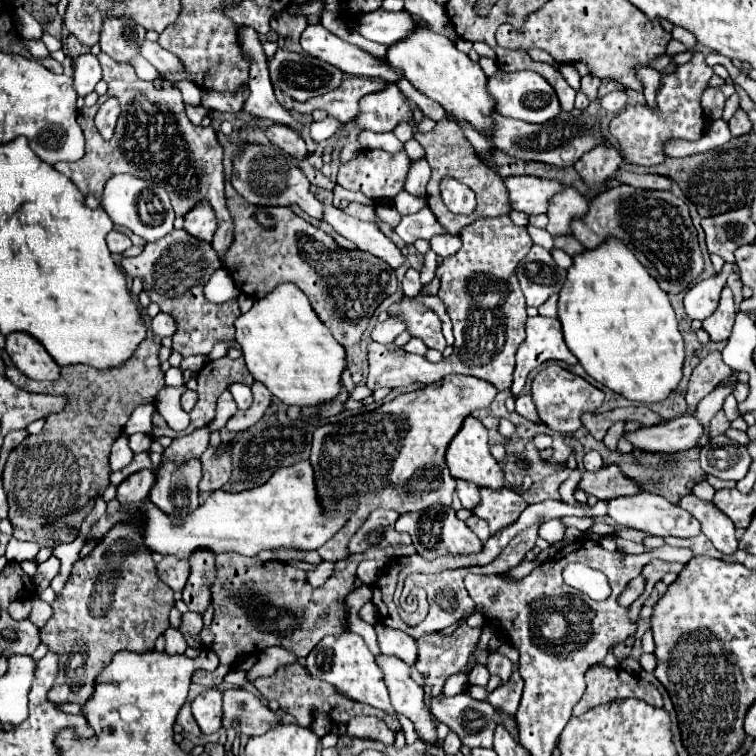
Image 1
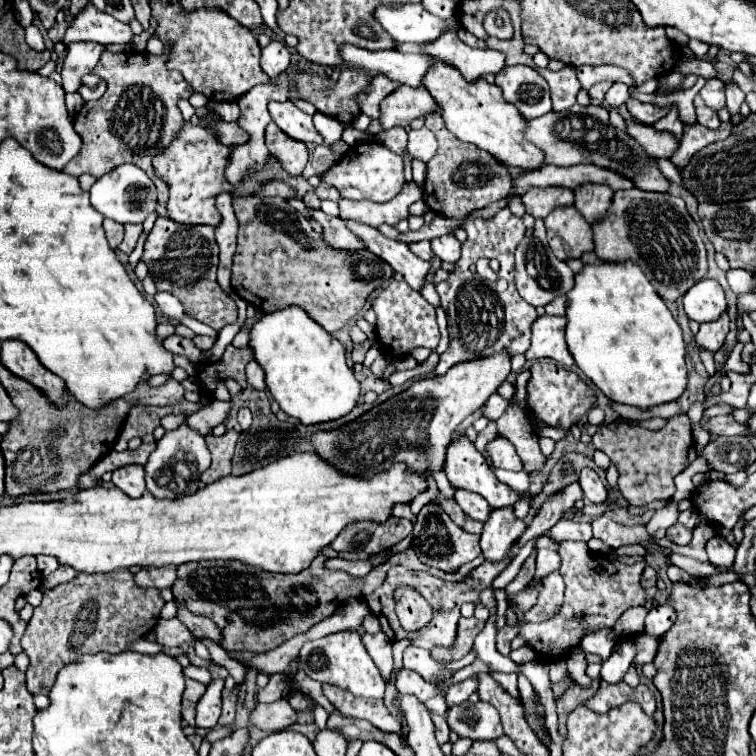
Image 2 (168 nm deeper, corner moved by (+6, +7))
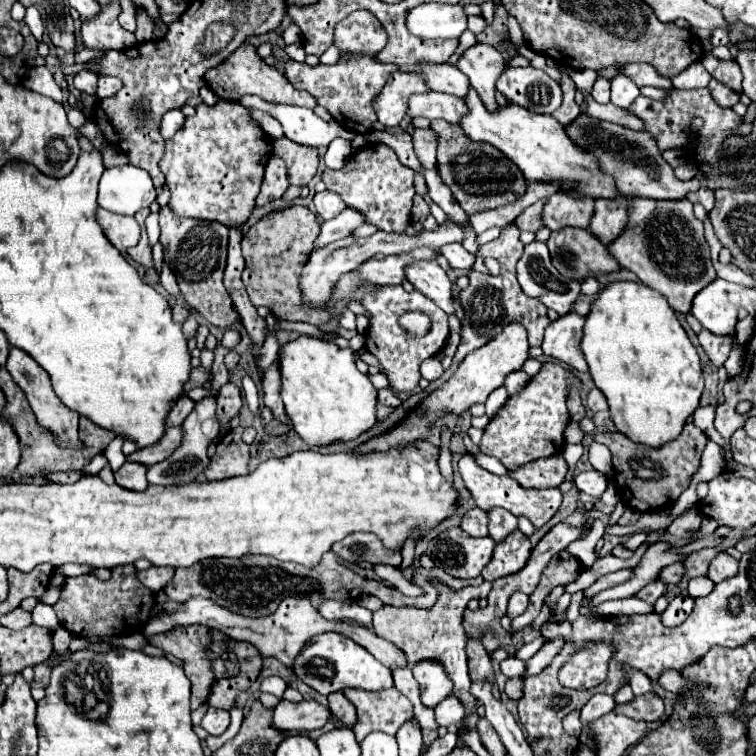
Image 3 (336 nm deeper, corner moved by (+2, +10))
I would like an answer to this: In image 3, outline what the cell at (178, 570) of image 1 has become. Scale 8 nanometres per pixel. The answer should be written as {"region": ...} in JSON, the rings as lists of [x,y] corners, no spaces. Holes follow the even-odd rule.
{"region":[[[150,567],[146,571],[138,571],[138,579],[142,585],[146,585],[150,591],[160,591],[164,585],[172,579],[174,569],[164,569],[164,567]]]}

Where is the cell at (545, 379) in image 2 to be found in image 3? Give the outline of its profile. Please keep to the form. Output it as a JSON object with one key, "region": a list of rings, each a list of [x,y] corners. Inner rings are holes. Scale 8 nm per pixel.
{"region":[[[542,363],[542,369],[528,381],[524,391],[510,397],[486,425],[480,451],[500,459],[508,471],[514,471],[538,457],[560,453],[564,445],[562,433],[570,421],[566,397],[572,389],[582,389],[582,381],[572,371],[562,369],[558,363]]]}

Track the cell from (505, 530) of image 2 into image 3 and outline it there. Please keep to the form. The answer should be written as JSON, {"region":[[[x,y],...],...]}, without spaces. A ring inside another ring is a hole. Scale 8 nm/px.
{"region":[[[516,529],[516,533],[510,533],[504,541],[500,541],[500,545],[494,547],[492,561],[484,567],[482,577],[488,581],[494,581],[498,577],[520,571],[530,551],[532,551],[530,539],[520,529]]]}

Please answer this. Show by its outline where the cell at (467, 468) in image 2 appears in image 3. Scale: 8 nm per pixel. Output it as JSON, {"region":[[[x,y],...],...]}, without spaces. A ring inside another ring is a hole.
{"region":[[[464,453],[462,459],[458,461],[458,469],[460,469],[460,475],[464,479],[464,485],[466,489],[472,493],[472,499],[476,501],[476,505],[484,511],[492,509],[492,507],[504,507],[508,509],[512,515],[524,515],[528,517],[534,527],[540,527],[544,525],[554,513],[556,509],[560,507],[560,501],[562,501],[562,493],[560,489],[526,489],[522,485],[518,485],[512,477],[498,477],[486,469],[482,469],[478,463],[476,463],[476,457],[472,453]]]}

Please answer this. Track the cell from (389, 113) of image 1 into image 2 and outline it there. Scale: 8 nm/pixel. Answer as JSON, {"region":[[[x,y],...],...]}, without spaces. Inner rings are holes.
{"region":[[[400,86],[396,92],[392,92],[392,96],[388,96],[388,100],[384,100],[380,124],[384,130],[394,126],[406,128],[414,118],[422,118],[432,112],[438,112],[438,104],[430,96],[428,88]]]}

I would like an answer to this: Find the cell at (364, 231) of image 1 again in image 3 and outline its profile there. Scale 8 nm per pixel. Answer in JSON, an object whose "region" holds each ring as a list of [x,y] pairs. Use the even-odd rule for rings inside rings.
{"region":[[[412,261],[412,265],[408,265],[404,271],[406,279],[414,285],[416,291],[432,299],[442,311],[454,313],[452,283],[436,261]]]}

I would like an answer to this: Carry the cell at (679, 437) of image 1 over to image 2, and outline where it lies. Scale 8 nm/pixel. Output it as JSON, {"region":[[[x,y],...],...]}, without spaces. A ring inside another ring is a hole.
{"region":[[[730,414],[728,416],[716,416],[710,418],[708,422],[700,422],[700,426],[704,430],[708,430],[710,434],[718,434],[718,436],[750,436],[754,432],[750,432],[748,424],[740,424],[736,422]]]}

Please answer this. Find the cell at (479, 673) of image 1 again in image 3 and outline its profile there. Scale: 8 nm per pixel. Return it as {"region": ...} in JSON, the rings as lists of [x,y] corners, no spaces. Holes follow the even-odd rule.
{"region":[[[448,695],[444,701],[440,701],[440,705],[436,705],[436,721],[442,727],[448,727],[452,723],[462,723],[464,719],[464,705],[460,705],[460,701],[456,701],[456,697]]]}

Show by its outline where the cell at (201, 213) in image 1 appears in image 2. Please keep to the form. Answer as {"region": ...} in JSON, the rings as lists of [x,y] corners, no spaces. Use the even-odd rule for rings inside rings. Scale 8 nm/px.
{"region":[[[212,110],[200,118],[196,126],[186,122],[176,138],[168,144],[168,148],[162,150],[162,154],[154,156],[154,170],[156,176],[160,176],[168,190],[168,218],[180,224],[208,224],[208,226],[218,226],[220,224],[220,212],[216,210],[216,196],[222,192],[232,194],[234,186],[226,180],[224,168],[228,164],[228,156],[232,152],[230,146],[224,146],[214,128],[210,126],[212,122],[220,122],[222,118]]]}

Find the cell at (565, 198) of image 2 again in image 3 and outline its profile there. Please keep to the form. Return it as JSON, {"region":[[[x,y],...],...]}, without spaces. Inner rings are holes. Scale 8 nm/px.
{"region":[[[556,191],[548,197],[542,213],[542,221],[550,231],[558,231],[562,227],[582,227],[588,229],[588,221],[594,211],[594,201],[586,199],[586,195],[576,197],[574,191]]]}

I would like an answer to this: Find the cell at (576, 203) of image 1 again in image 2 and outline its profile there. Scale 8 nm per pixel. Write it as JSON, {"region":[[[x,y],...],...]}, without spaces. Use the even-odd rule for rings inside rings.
{"region":[[[556,208],[544,224],[548,228],[548,244],[558,260],[568,262],[594,250],[592,228],[576,208]]]}

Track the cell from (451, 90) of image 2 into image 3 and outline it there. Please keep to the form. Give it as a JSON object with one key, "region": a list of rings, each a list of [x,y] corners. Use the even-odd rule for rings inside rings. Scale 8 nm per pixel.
{"region":[[[472,87],[464,101],[468,103],[468,113],[464,115],[464,121],[460,121],[460,127],[466,133],[466,137],[472,141],[490,143],[496,149],[500,149],[514,165],[518,165],[518,169],[524,173],[528,181],[554,179],[560,181],[562,189],[568,191],[572,191],[576,183],[576,193],[588,195],[592,199],[616,195],[614,179],[598,171],[598,161],[590,153],[584,153],[580,147],[576,147],[554,117],[530,113],[528,109],[512,103],[506,103],[504,107],[498,105],[496,113],[488,113],[488,109],[484,109],[484,103]]]}

